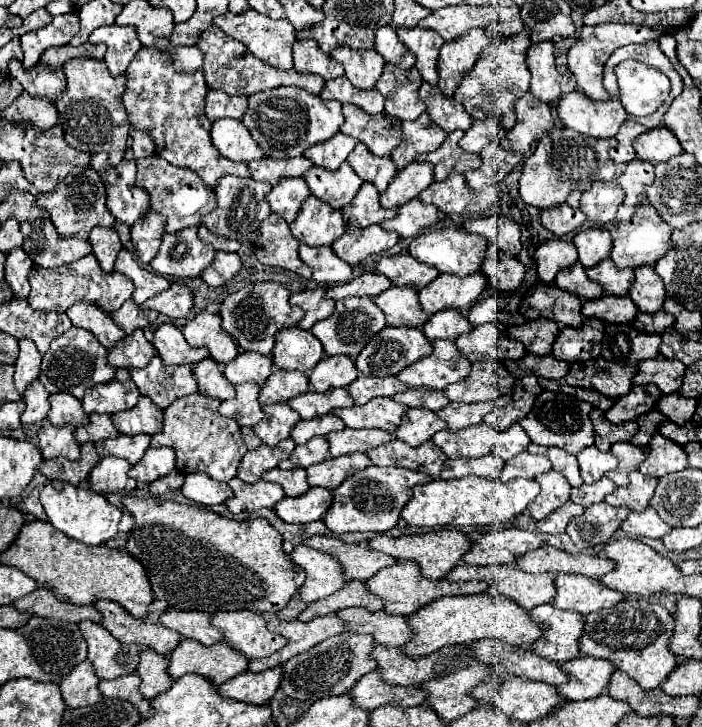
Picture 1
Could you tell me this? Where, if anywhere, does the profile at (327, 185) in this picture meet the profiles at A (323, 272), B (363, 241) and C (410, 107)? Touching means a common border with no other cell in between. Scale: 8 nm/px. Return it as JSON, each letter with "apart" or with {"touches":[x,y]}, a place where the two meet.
{"A":"apart","B":"apart","C":"apart"}

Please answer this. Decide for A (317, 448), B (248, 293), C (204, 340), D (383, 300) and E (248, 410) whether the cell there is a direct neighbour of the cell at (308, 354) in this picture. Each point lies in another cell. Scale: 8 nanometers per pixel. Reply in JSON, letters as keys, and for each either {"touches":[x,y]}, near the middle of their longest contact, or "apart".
{"A":"apart","B":{"touches":[276,334]},"C":"apart","D":"apart","E":"apart"}

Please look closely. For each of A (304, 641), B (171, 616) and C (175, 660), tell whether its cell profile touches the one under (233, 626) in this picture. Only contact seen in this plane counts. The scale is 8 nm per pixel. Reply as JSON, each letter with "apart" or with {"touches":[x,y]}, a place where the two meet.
{"A":{"touches":[275,651]},"B":{"touches":[216,627]},"C":{"touches":[235,650]}}

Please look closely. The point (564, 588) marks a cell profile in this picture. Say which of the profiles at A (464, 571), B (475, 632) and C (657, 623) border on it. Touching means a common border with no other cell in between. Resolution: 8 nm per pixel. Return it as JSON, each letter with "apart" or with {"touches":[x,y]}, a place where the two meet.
{"A":{"touches":[554,588]},"B":"apart","C":{"touches":[596,611]}}

